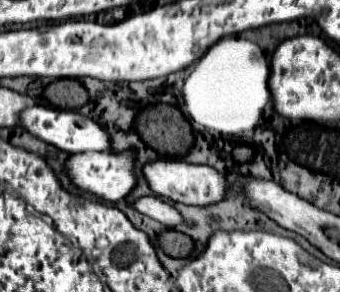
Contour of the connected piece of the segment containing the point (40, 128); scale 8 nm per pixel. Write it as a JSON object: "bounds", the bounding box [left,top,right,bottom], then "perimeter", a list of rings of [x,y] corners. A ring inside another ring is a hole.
{"bounds":[20,106,112,154],"perimeter":[[[50,106],[26,108],[20,116],[20,126],[26,128],[32,136],[36,136],[48,144],[54,144],[56,148],[60,148],[68,154],[90,152],[90,150],[112,150],[112,138],[108,134],[108,130],[102,124],[94,122],[92,118],[86,118],[72,110],[58,110],[58,108],[50,108]]]}

